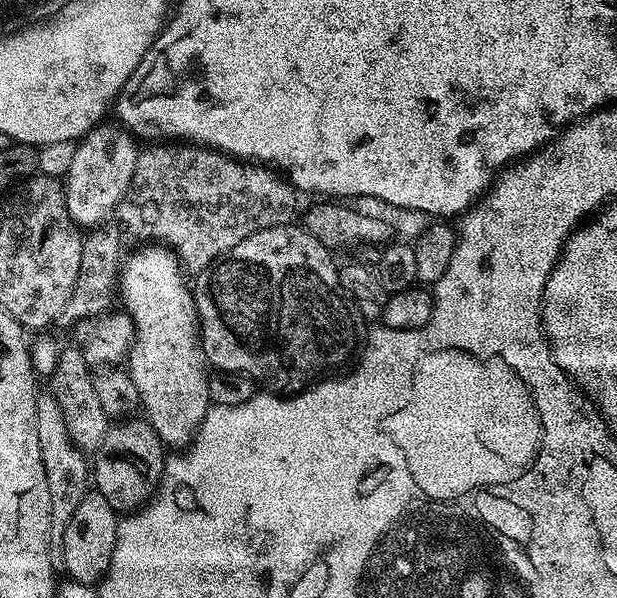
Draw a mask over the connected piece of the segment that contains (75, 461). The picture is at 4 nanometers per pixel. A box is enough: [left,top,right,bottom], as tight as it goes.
[37,400,88,548]

